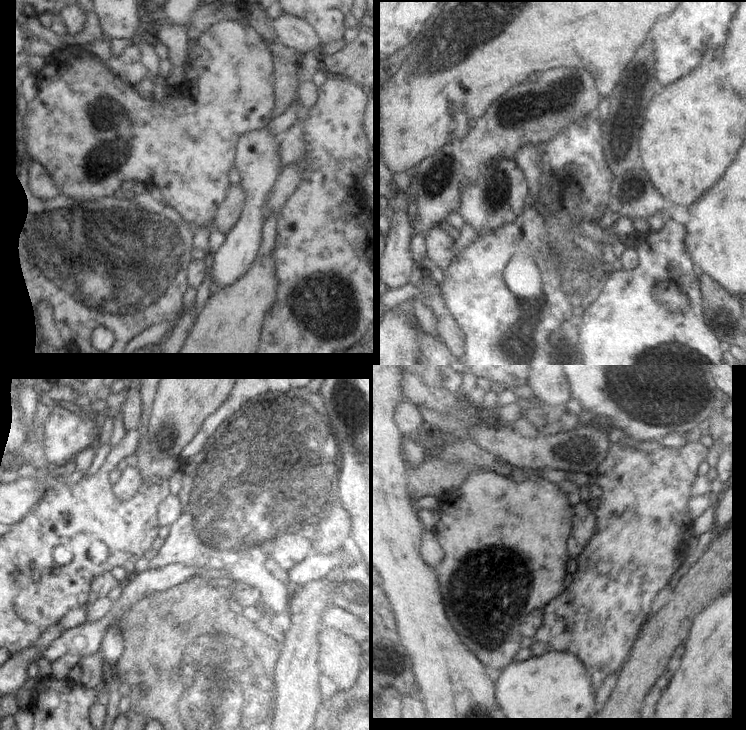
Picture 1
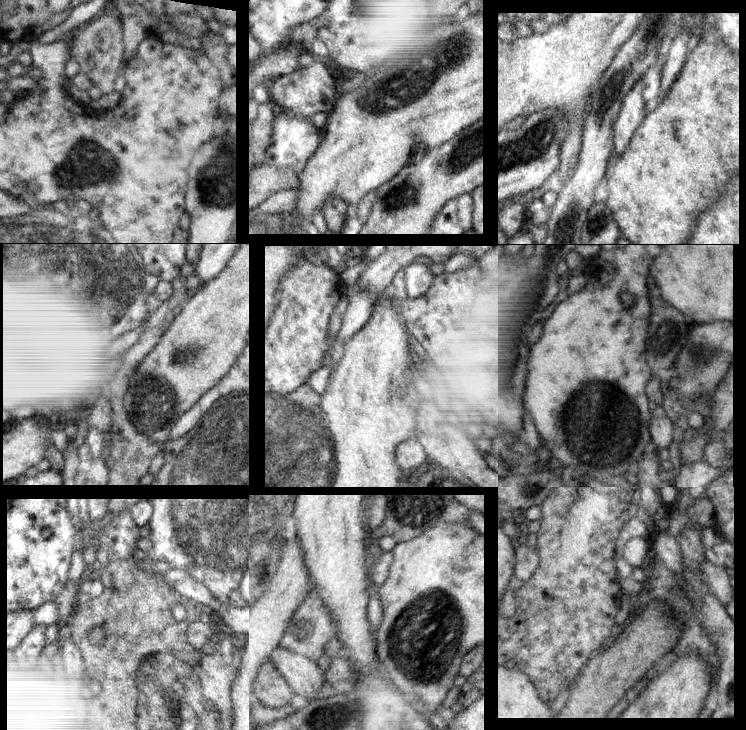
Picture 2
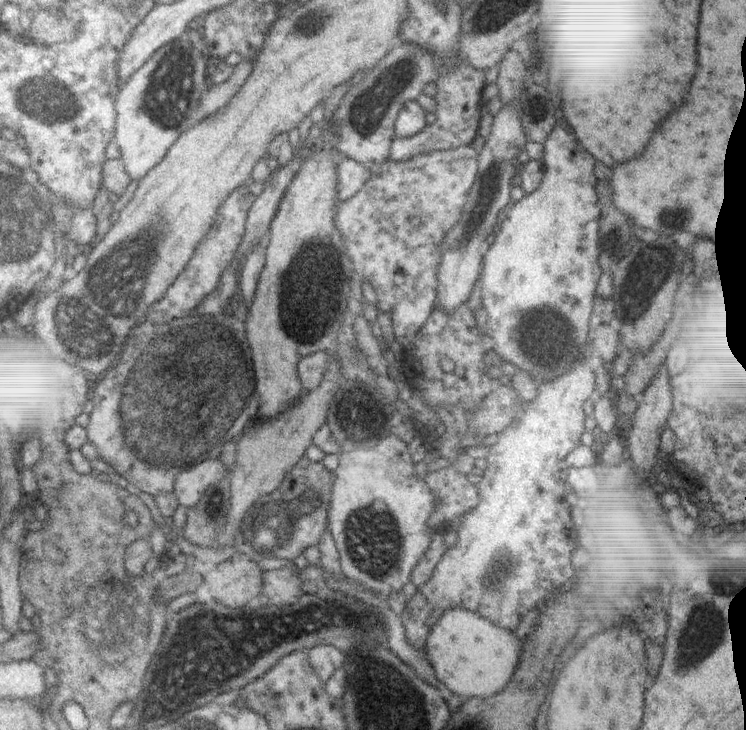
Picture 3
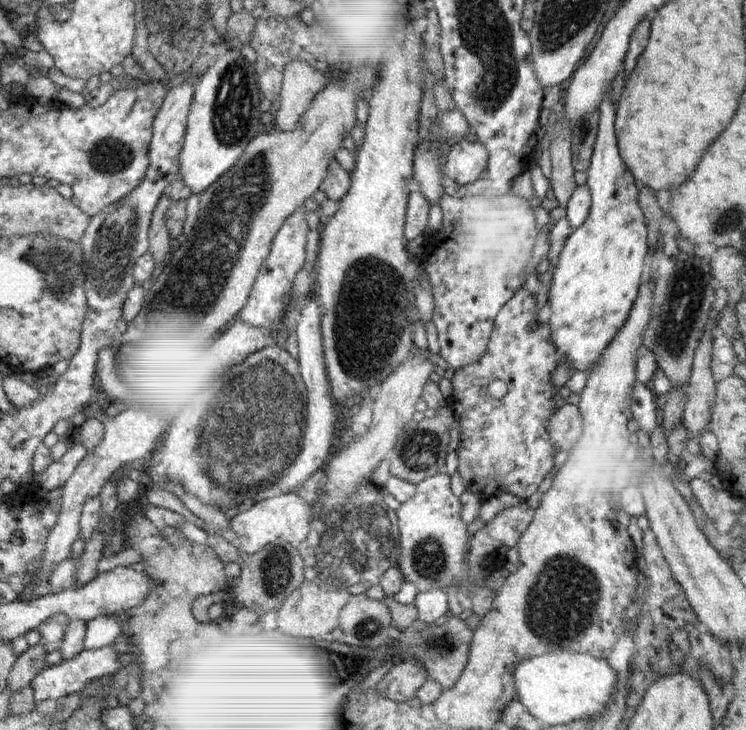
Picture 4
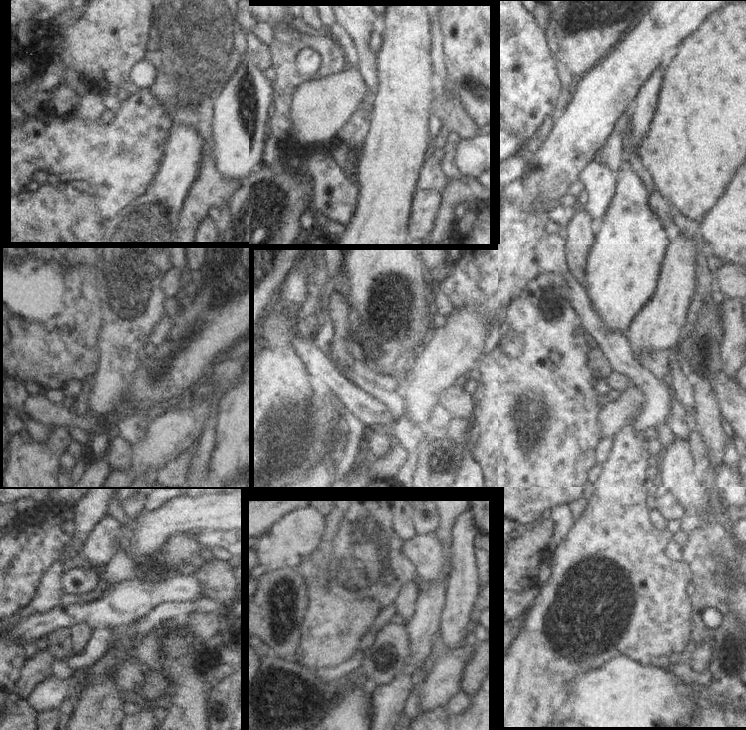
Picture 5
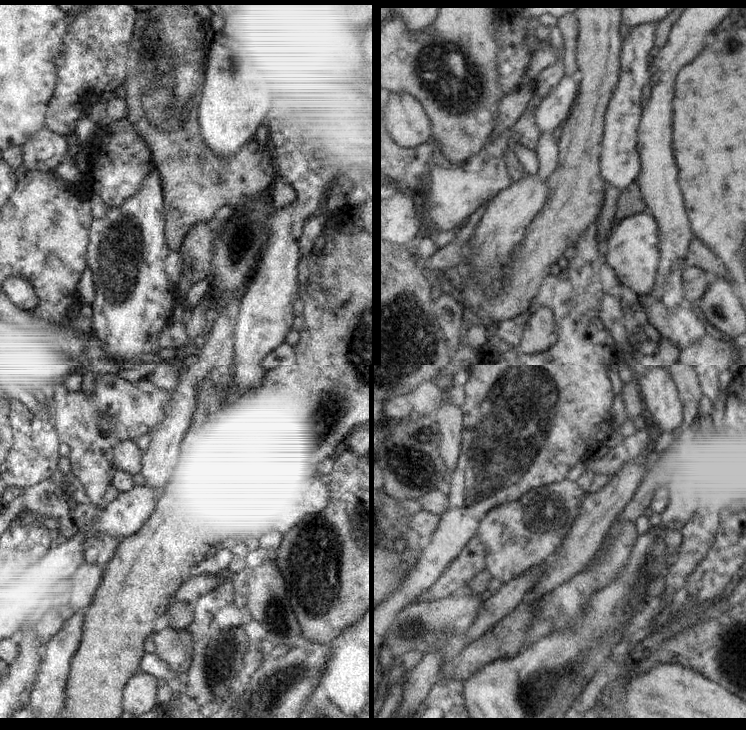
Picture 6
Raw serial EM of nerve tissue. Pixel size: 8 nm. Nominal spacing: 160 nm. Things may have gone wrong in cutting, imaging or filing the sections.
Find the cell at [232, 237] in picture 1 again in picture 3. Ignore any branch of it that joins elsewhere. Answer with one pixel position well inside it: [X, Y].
[158, 103]

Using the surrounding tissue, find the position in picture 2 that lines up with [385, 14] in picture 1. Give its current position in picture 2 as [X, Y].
[349, 32]

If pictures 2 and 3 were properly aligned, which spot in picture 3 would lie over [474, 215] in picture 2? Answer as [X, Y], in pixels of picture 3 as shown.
[424, 126]

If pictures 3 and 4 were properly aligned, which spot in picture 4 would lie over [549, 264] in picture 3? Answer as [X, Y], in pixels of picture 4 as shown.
[594, 290]

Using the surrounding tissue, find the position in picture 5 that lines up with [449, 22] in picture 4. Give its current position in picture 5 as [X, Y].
[443, 19]

